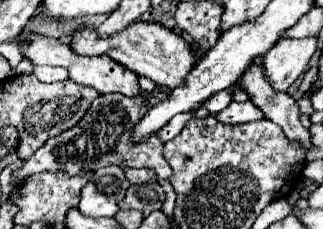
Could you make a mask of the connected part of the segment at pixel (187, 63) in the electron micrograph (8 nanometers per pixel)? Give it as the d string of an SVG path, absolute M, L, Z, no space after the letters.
M137 21L131 27L115 33L107 39L101 39L97 29L79 25L71 33L71 43L69 45L77 55L107 55L109 59L121 63L129 71L133 71L137 75L143 75L143 77L149 77L159 87L167 87L167 89L175 89L175 87L183 85L187 73L195 65L191 45L185 43L183 37L175 35L171 29L163 27L161 23L149 23L149 21Z

